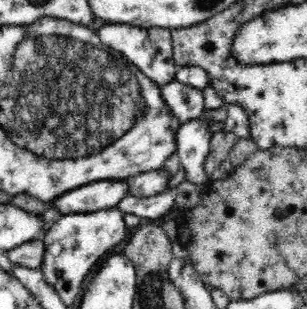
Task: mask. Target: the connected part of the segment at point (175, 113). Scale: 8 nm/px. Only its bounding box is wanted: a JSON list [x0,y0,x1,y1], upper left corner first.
[159,79,204,125]

